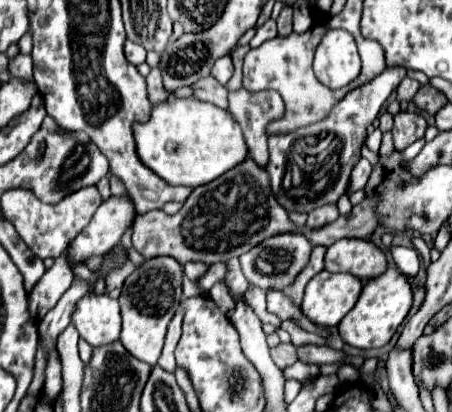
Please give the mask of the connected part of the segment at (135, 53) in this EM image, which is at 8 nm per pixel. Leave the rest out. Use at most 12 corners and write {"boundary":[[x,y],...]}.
{"boundary":[[130,40],[124,54],[134,66],[146,62],[146,50]]}

